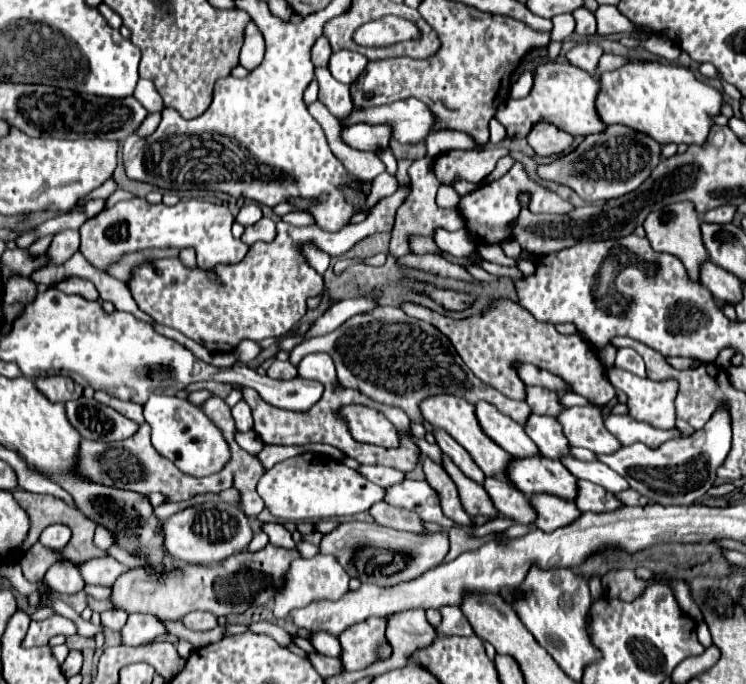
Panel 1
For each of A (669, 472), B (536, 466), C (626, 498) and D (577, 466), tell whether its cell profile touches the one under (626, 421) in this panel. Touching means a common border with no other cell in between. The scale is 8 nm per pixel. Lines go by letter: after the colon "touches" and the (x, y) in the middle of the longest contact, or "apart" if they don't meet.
A: touches (649, 445)
B: apart
C: apart
D: apart

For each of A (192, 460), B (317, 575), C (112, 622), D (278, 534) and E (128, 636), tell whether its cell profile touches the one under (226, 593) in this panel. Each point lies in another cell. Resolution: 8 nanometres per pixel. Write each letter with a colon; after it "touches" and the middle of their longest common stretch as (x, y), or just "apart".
A: apart
B: touches (285, 579)
C: touches (122, 609)
D: touches (281, 546)
E: touches (146, 613)

